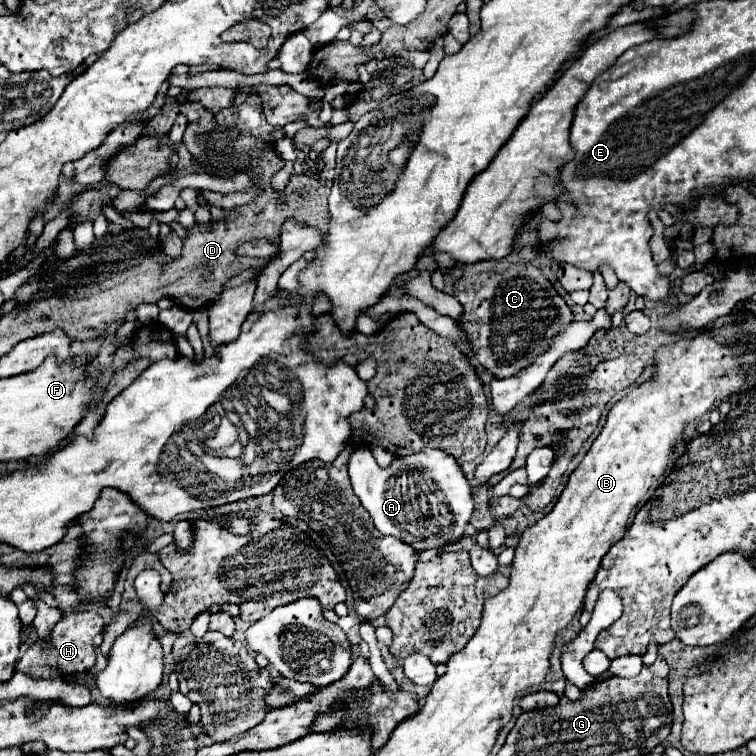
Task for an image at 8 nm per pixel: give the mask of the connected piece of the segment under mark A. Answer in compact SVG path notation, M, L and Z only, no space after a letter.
M355 449L349 457L349 477L351 477L351 487L355 495L359 497L361 505L369 511L375 527L383 535L393 535L417 551L429 549L429 547L443 547L447 541L457 539L463 535L469 517L473 513L473 493L471 487L455 461L449 453L443 453L441 449L423 449L413 455L405 457L395 457L389 467L379 467L375 457L371 455L369 449Z

